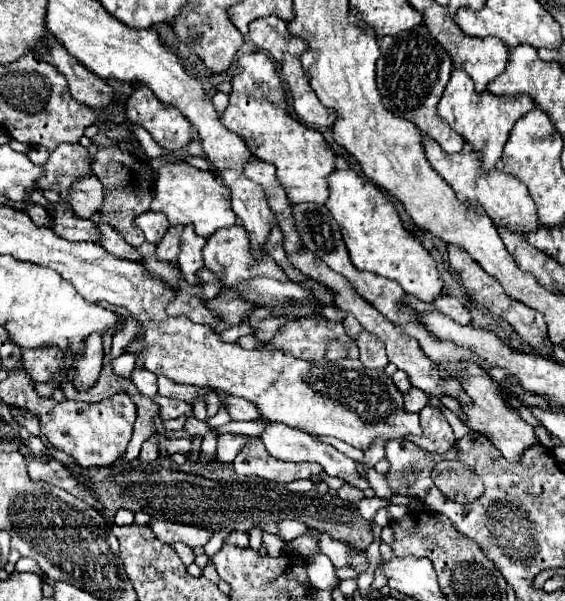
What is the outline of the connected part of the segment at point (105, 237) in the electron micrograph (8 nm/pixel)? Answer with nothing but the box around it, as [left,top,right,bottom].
[97,223,141,261]

